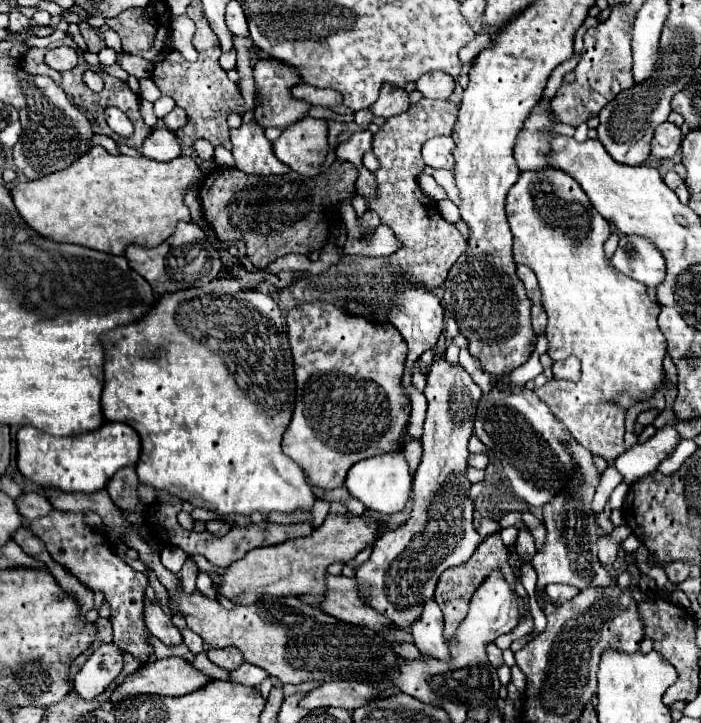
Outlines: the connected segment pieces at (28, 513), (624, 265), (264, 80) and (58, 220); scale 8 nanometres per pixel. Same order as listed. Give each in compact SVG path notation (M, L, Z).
M30 492L30 494L22 494L16 498L16 508L18 512L22 514L24 518L24 524L32 522L34 518L40 518L40 516L46 516L52 506L50 502L42 496L42 494L36 494L36 492Z
M622 236L612 256L612 264L618 272L646 286L658 286L666 276L664 256L644 236Z
M260 58L254 64L254 80L260 86L260 102L254 108L254 116L262 128L270 128L270 126L286 128L294 124L296 120L302 120L304 116L308 116L308 110L312 108L312 104L304 100L296 100L290 92L294 86L302 84L300 72L294 66L288 66L284 62L280 64L278 60L272 60L272 58Z
M94 146L60 172L14 184L10 194L20 216L42 236L122 256L126 246L140 244L152 248L168 240L180 220L188 222L190 212L184 196L200 180L202 172L192 156L156 162L142 156L114 156L102 146Z

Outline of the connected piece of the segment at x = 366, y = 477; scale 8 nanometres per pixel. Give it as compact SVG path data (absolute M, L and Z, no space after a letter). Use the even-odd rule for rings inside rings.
M404 452L380 454L380 456L374 456L374 458L368 458L368 460L362 460L362 462L354 464L348 470L344 486L368 510L390 516L390 514L400 512L404 508L406 500L410 498L410 494L412 494L412 474L410 474L408 464L404 460Z

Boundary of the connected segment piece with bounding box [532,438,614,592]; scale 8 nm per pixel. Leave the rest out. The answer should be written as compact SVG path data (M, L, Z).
M572 438L572 458L576 458L576 466L580 466L580 474L564 486L548 506L542 508L542 520L546 528L546 540L544 548L536 552L532 566L538 574L538 592L544 590L546 584L562 582L576 586L580 590L584 588L596 588L596 586L612 586L614 578L602 568L596 554L596 542L598 542L598 524L596 514L592 512L592 498L600 484L600 474L596 474L596 466L592 466L594 454L590 450L584 450L576 438Z

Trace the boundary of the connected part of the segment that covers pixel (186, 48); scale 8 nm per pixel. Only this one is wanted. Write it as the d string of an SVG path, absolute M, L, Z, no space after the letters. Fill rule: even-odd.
M186 14L174 18L174 22L172 22L172 48L178 50L186 60L198 58L198 52L192 46L194 32L196 32L196 26Z

